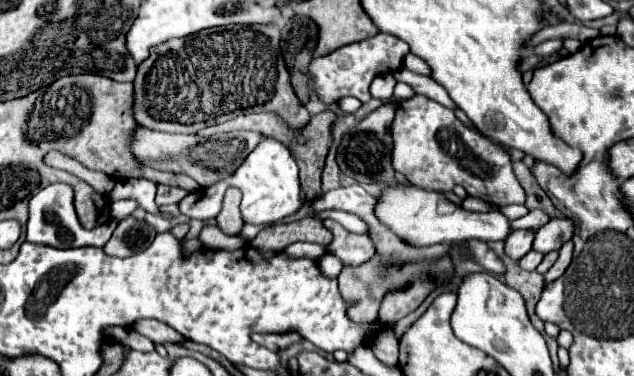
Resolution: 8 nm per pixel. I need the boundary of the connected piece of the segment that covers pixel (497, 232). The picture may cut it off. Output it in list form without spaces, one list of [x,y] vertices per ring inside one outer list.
[[[389,185],[379,195],[375,203],[377,219],[387,225],[401,241],[413,247],[427,247],[437,243],[455,243],[467,239],[481,239],[481,241],[501,241],[505,239],[509,229],[509,219],[499,208],[487,213],[465,211],[459,205],[453,205],[443,193],[439,191],[425,191],[415,185]]]

